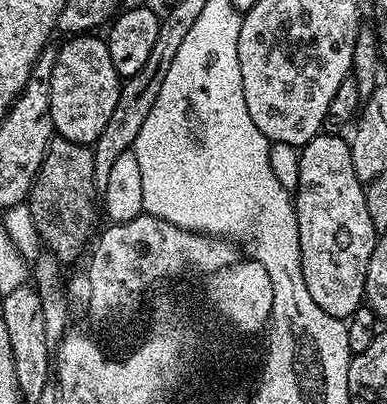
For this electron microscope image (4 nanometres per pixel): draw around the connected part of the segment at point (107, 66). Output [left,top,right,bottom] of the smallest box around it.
[51,32,121,146]

